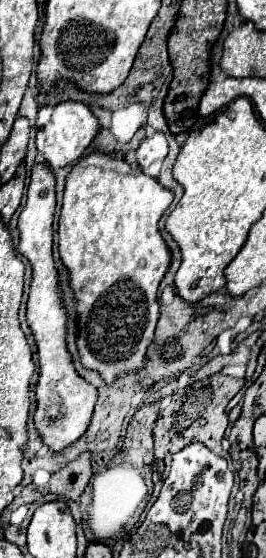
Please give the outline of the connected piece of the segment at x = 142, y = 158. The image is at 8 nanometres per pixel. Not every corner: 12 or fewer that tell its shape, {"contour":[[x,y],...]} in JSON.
{"contour":[[162,132],[146,136],[136,148],[140,168],[148,168],[168,154]]}

